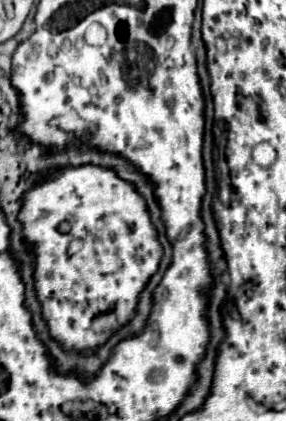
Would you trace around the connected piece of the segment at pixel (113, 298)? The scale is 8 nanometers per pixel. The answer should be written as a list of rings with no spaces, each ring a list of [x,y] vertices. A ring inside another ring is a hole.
[[[86,164],[78,168],[64,168],[56,180],[42,182],[28,190],[22,202],[22,216],[18,216],[18,220],[22,220],[24,238],[34,244],[36,292],[52,338],[66,350],[94,352],[94,348],[104,344],[114,330],[98,330],[92,320],[104,312],[116,312],[118,328],[124,326],[134,314],[140,290],[158,270],[162,258],[162,246],[150,222],[144,198],[138,196],[132,184],[120,180],[114,170]],[[60,222],[70,222],[70,232],[62,234],[58,230]]]

